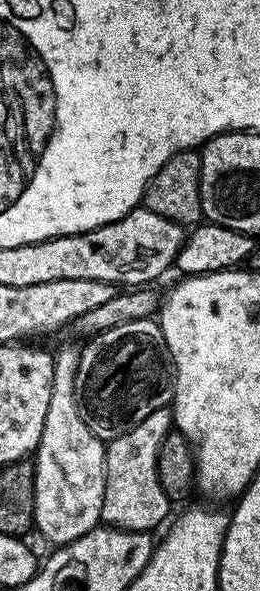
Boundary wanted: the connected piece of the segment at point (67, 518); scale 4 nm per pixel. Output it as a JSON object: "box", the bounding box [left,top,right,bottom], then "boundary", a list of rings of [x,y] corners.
{"box":[34,346,107,544],"boundary":[[[63,346],[55,354],[53,392],[49,396],[49,412],[45,412],[45,428],[41,432],[35,464],[35,521],[34,529],[48,538],[51,544],[64,544],[77,540],[101,522],[101,500],[105,496],[105,456],[107,448],[85,424],[75,398],[75,377],[79,367],[79,350]]]}

